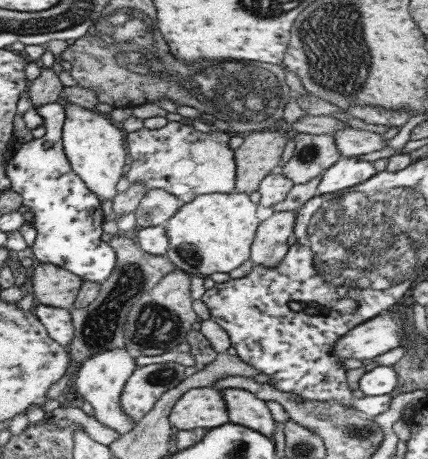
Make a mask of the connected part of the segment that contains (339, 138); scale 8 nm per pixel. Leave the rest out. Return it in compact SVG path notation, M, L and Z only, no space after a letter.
M349 126L341 127L331 135L335 138L335 146L341 158L361 156L387 146L387 140L384 140L380 134Z

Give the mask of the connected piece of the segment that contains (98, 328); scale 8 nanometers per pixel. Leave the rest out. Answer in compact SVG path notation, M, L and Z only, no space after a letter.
M119 233L111 237L108 243L115 251L113 272L109 274L109 278L103 280L95 298L87 306L68 310L74 327L74 336L65 349L71 362L65 375L47 390L45 395L47 399L60 399L64 395L67 384L71 384L71 380L75 378L81 362L101 352L124 348L125 313L138 297L153 288L163 275L177 270L176 266L164 255L155 256L143 252L132 234Z

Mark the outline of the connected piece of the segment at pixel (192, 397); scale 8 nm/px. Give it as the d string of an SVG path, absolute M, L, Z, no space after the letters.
M193 388L181 395L169 410L169 424L177 430L217 428L230 422L227 407L219 391L211 388Z

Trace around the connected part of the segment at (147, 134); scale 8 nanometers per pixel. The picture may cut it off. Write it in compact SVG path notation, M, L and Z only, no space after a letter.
M169 121L158 129L145 127L128 132L127 156L129 164L124 173L129 183L145 183L145 192L165 189L182 203L201 194L229 194L234 192L235 163L229 148L230 133L216 129L203 133L191 125Z

